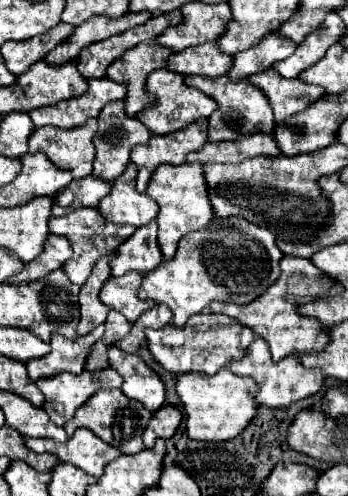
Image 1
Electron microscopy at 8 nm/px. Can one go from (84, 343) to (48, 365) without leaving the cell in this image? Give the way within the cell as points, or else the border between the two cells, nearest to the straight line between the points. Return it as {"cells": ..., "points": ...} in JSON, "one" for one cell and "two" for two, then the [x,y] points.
{"cells":"one","points":[[76,362]]}

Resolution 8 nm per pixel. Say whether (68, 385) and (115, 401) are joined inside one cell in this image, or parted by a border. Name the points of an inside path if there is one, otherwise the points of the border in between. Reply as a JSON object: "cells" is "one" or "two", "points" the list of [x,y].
{"cells":"two","points":[[63,427],[66,423],[69,423],[69,420],[73,419],[76,411],[91,396],[96,395],[97,392],[121,389]]}

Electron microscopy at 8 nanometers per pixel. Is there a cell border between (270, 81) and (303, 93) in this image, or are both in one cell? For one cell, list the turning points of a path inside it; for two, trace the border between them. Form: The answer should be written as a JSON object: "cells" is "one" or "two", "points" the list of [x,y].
{"cells":"one","points":[[272,93]]}

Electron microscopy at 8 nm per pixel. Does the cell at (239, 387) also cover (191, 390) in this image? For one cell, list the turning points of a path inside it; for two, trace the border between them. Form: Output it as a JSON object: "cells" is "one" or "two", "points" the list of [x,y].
{"cells":"one","points":[[214,392]]}

